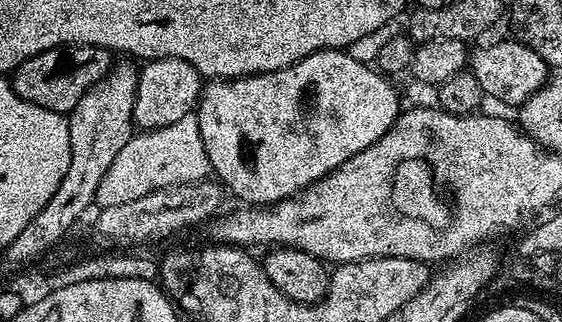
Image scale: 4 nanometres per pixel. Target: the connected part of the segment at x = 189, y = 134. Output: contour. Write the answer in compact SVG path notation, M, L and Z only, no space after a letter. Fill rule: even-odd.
M195 112L182 116L170 126L140 131L140 193L132 193L134 199L153 193L156 189L166 189L169 185L189 185L192 181L202 181L209 176L206 147L202 147L202 131L198 129Z

